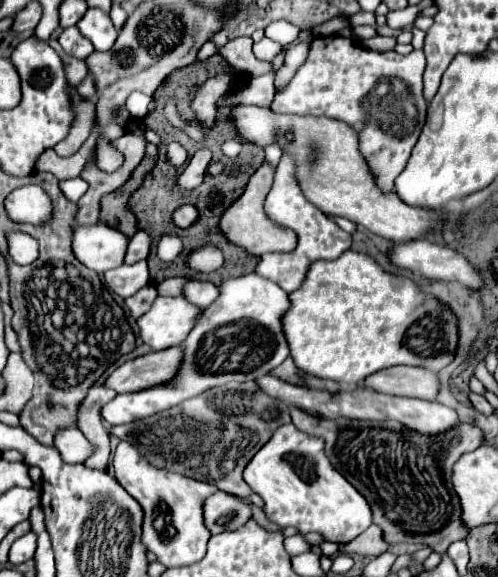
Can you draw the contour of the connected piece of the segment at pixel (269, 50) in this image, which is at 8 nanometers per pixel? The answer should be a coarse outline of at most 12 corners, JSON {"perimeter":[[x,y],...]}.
{"perimeter":[[263,38],[253,44],[253,54],[259,60],[271,62],[281,44]]}

